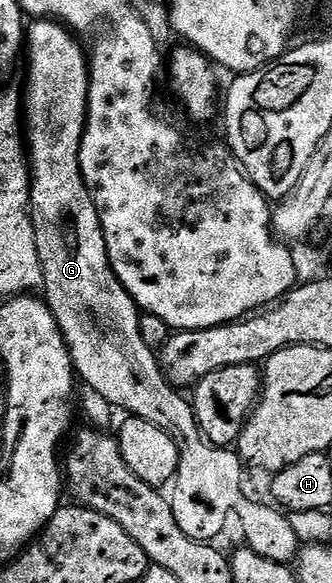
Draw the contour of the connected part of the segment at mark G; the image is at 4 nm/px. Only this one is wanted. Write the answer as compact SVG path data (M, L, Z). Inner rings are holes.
M39 18L32 24L35 25L32 28L30 25L25 32L27 93L24 91L21 96L21 112L25 117L25 151L29 157L31 173L31 221L39 265L43 271L41 292L65 338L75 375L86 387L97 390L97 394L101 394L101 398L110 407L112 404L115 408L124 408L124 413L145 422L153 422L153 426L161 426L161 430L165 430L165 434L173 438L179 448L179 465L175 471L175 479L169 485L169 499L173 514L182 523L189 538L203 543L216 541L224 532L231 511L235 508L246 547L270 561L290 565L298 559L301 541L291 527L288 515L270 503L267 505L253 500L238 502L239 495L243 492L243 460L238 451L230 447L217 448L203 439L199 423L195 420L192 401L188 397L186 400L184 393L167 380L167 375L159 364L156 349L149 347L142 338L140 308L111 269L105 234L101 230L101 218L83 181L79 161L81 138L87 125L87 99L91 81L88 53L84 45L82 48L75 41L76 33L59 21Z

